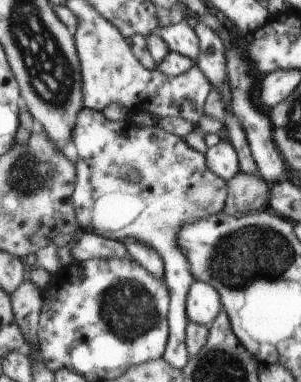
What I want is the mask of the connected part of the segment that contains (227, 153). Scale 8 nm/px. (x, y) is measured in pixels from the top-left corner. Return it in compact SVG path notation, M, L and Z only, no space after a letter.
M219 141L205 153L207 168L223 180L231 180L240 171L240 164L231 142Z

